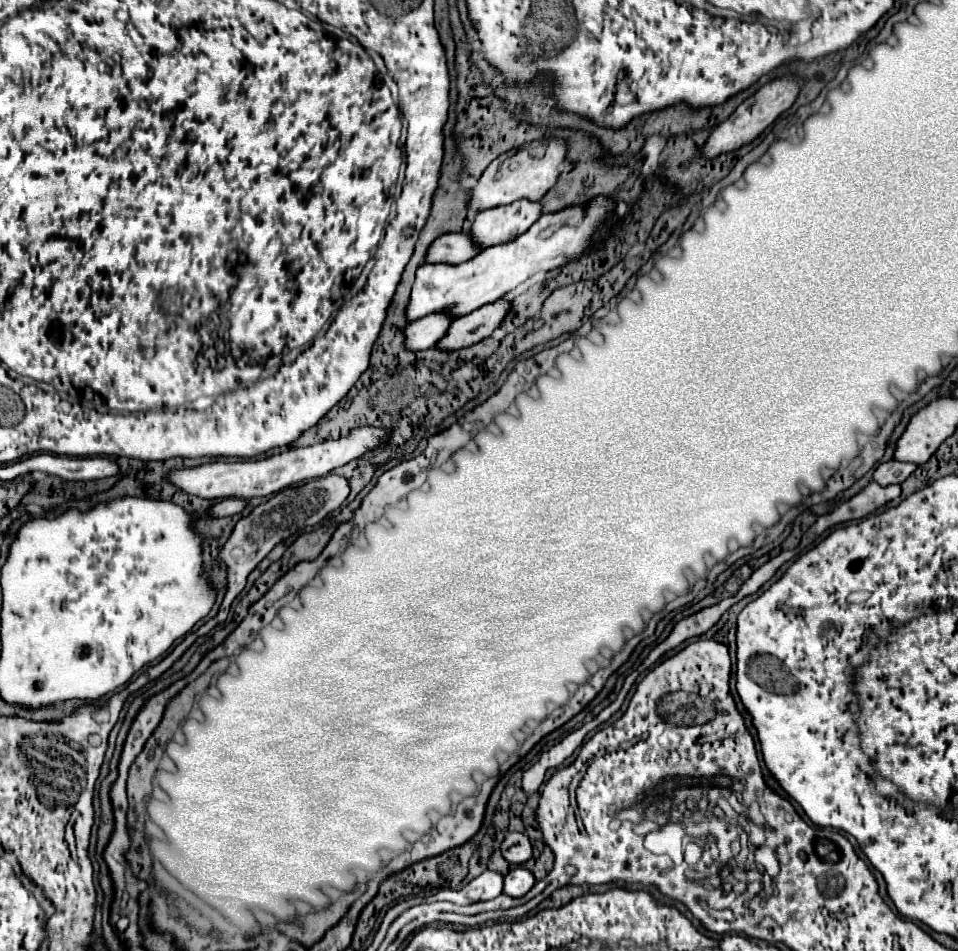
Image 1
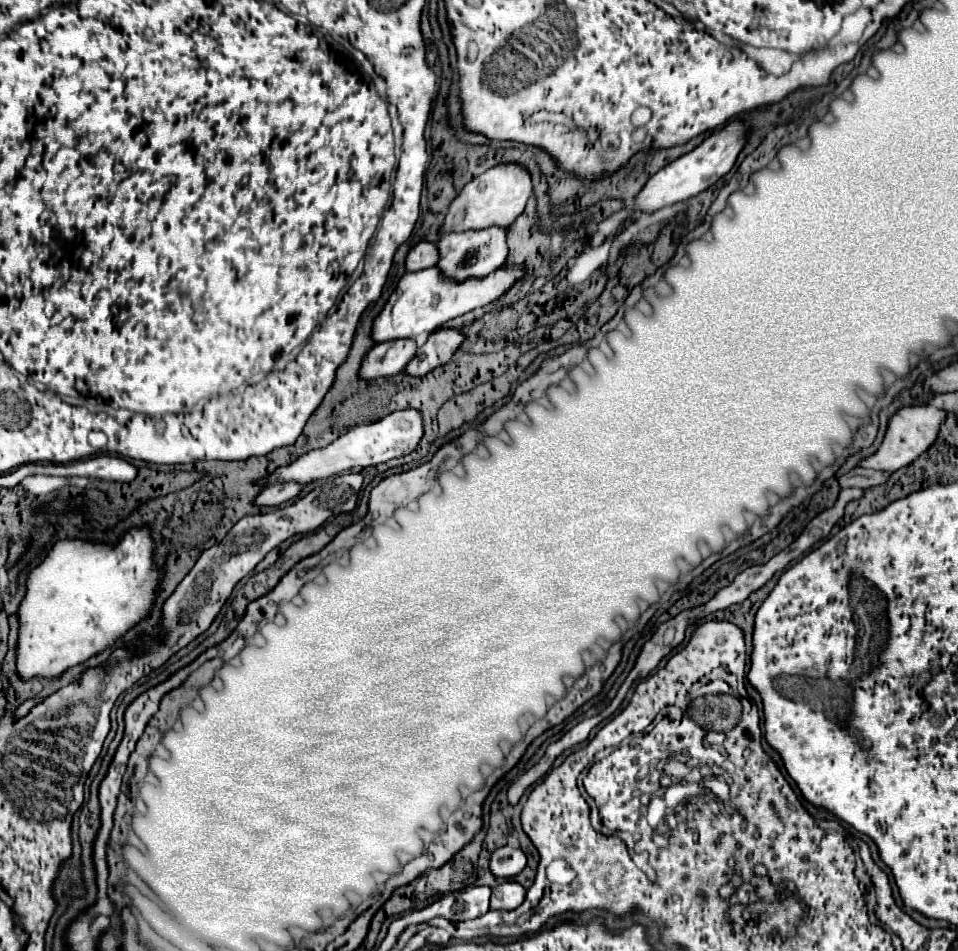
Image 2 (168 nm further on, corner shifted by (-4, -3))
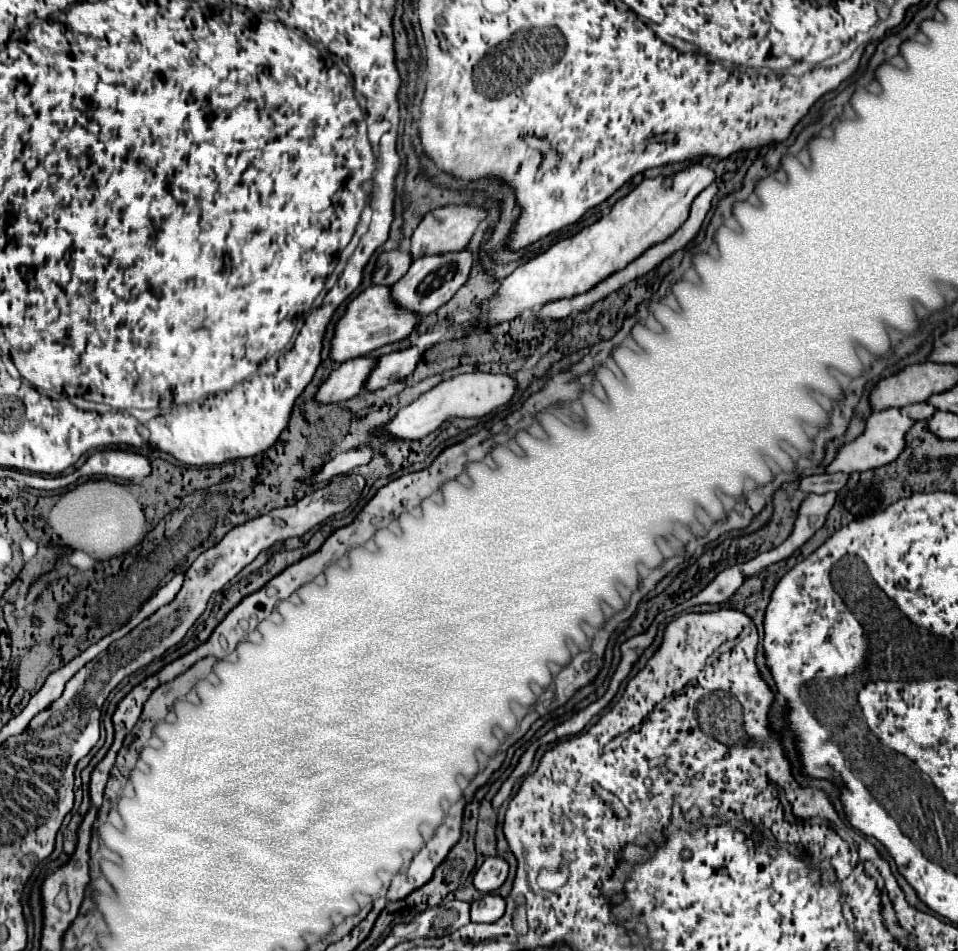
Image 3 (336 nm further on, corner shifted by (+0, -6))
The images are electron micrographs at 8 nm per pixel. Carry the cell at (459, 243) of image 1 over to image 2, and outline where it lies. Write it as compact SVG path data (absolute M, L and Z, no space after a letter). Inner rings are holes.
M418 242L406 258L406 270L418 272L424 268L432 268L438 264L438 258L440 258L440 252L434 242Z

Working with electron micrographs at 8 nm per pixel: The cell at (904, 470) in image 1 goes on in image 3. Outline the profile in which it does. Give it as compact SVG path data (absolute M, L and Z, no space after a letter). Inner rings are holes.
M824 473L824 475L810 475L810 477L800 477L798 487L804 493L828 493L828 491L838 491L846 485L846 473Z

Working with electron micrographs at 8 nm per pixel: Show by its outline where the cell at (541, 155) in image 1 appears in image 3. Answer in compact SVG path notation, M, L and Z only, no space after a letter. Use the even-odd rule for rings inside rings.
M450 205L444 209L436 209L430 211L422 223L418 225L418 229L414 231L412 239L410 239L410 255L412 261L426 257L426 255L444 255L444 253L456 253L462 251L462 247L468 245L470 237L474 235L474 231L480 227L480 221L486 217L486 211L480 207L460 207L460 205Z

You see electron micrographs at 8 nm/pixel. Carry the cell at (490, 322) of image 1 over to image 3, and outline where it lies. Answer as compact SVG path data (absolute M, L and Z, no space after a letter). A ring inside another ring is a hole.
M404 349L404 351L396 351L390 355L378 357L374 369L370 371L370 375L364 383L364 389L376 391L376 389L382 389L390 383L406 379L414 371L418 357L420 355L416 353L416 349Z

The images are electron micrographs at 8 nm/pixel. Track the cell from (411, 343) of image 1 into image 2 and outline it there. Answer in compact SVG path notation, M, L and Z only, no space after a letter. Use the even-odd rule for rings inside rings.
M412 338L380 342L366 354L360 376L366 380L374 380L380 376L396 376L416 356L416 350L418 344Z

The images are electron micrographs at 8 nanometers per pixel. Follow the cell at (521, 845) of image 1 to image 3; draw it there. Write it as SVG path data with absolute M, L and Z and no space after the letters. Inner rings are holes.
M490 857L474 875L474 887L480 893L492 893L508 877L508 863L502 857Z

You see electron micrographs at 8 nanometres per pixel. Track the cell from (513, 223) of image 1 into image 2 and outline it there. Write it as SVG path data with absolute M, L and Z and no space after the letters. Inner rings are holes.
M490 226L482 230L466 230L466 232L452 232L438 240L440 250L440 262L438 268L442 268L450 278L464 280L470 276L486 276L500 268L502 262L506 262L506 256L510 252L508 248L508 226Z

